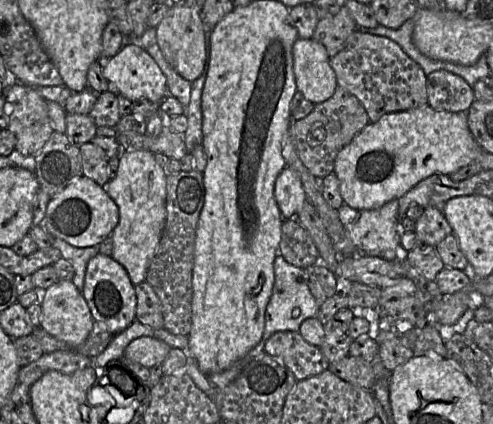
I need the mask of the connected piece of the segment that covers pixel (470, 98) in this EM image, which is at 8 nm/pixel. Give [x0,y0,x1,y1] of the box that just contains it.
[426,70,476,112]

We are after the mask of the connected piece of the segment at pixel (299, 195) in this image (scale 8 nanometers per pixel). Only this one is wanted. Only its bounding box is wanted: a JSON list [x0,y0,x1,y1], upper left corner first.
[274,166,306,220]

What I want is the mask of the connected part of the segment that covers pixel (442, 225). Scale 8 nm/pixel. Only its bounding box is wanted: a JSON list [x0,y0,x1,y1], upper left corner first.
[415,207,453,247]

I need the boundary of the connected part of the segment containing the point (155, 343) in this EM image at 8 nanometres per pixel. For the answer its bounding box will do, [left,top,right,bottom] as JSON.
[124,336,171,368]

